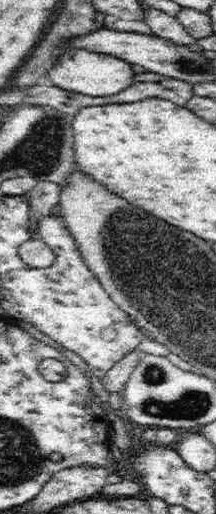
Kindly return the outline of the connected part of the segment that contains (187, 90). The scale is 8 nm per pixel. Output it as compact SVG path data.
M148 71L135 74L132 84L125 91L107 97L107 103L135 103L147 97L157 97L185 107L193 96L193 84Z

